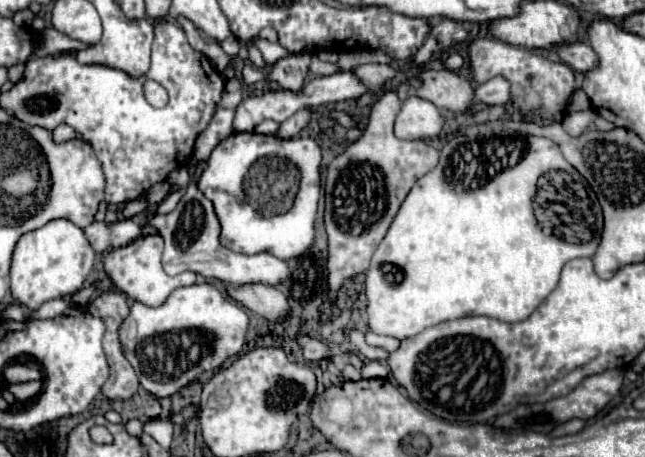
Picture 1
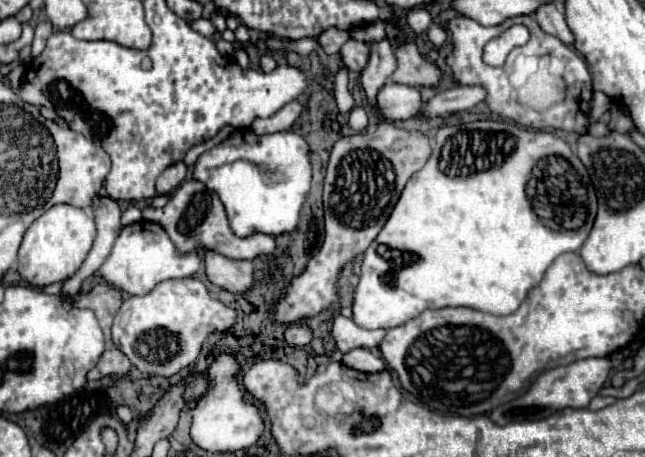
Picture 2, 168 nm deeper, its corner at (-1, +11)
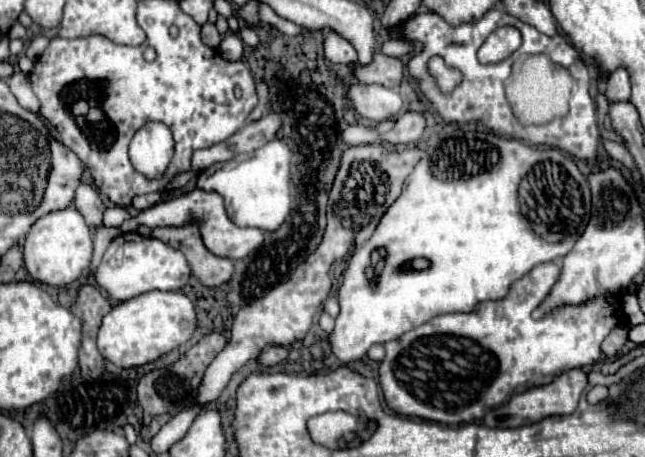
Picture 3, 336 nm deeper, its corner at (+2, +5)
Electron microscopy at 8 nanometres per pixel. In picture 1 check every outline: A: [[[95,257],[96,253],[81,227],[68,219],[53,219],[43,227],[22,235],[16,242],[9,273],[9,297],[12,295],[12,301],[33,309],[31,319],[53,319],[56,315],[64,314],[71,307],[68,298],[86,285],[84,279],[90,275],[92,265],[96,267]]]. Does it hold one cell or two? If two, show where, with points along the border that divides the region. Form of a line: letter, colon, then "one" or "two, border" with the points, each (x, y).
A: two, border (67, 299), (64, 297), (51, 298), (33, 310)

